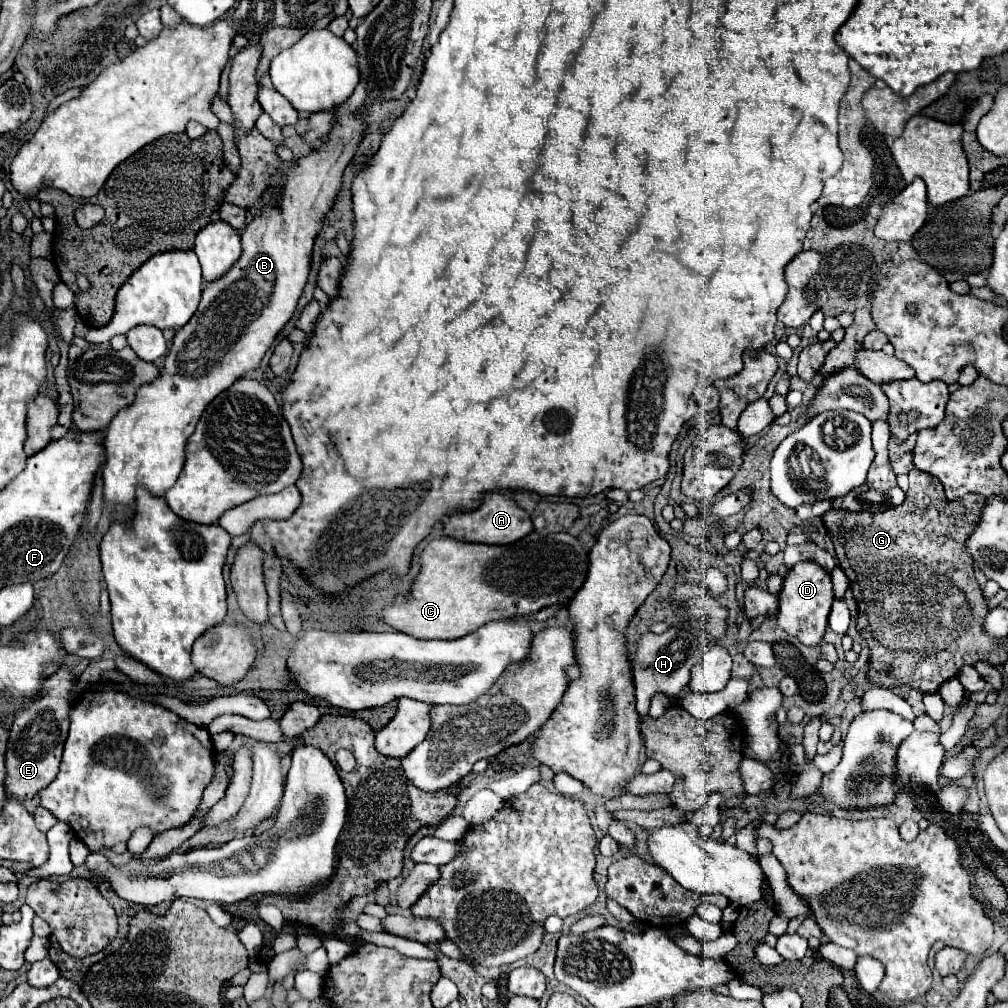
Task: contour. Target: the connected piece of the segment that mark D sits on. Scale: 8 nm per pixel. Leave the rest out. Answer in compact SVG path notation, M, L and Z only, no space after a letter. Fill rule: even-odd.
M799 562L793 566L787 576L783 590L779 594L779 612L777 624L791 636L799 638L807 646L815 646L827 628L827 616L833 604L833 584L831 576L815 562Z

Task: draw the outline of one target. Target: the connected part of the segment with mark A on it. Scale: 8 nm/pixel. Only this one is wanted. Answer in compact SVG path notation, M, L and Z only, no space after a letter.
M485 492L481 496L481 504L477 510L465 510L445 516L443 520L443 532L449 538L461 540L461 542L477 542L477 544L513 544L519 538L527 536L533 530L529 514L521 510L509 496L501 492Z

